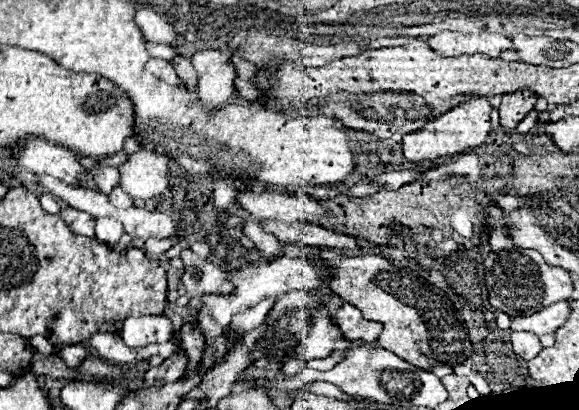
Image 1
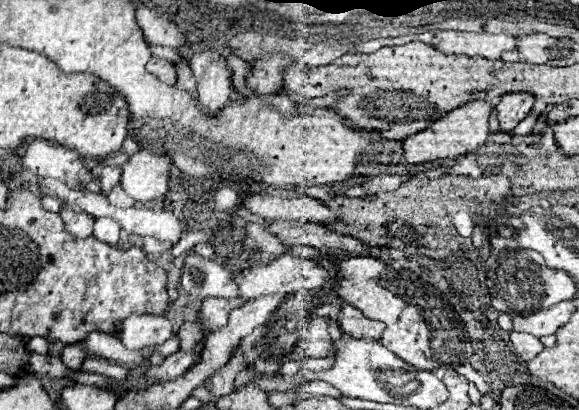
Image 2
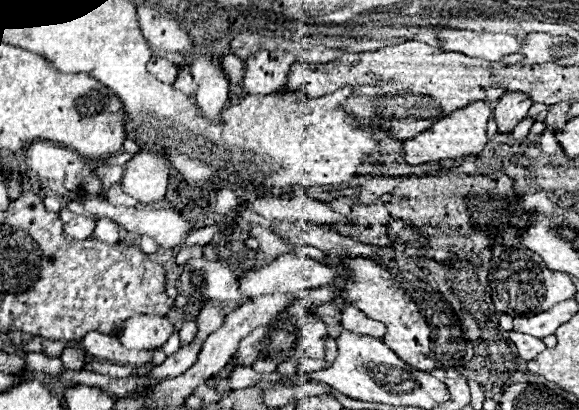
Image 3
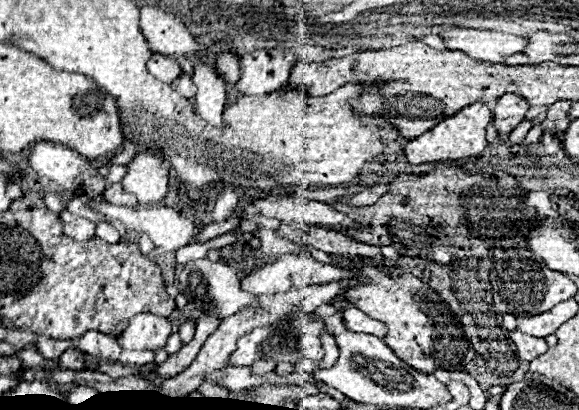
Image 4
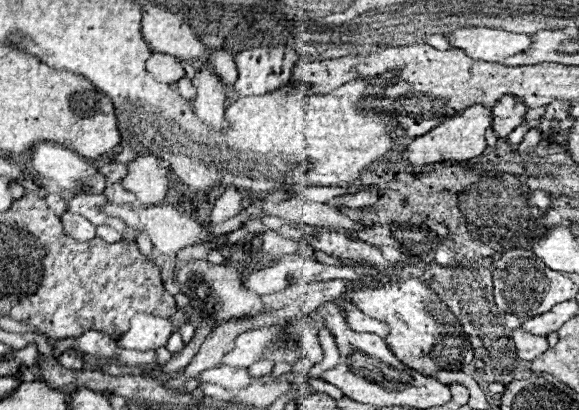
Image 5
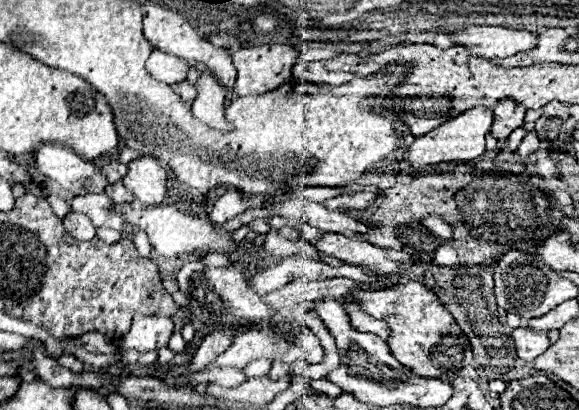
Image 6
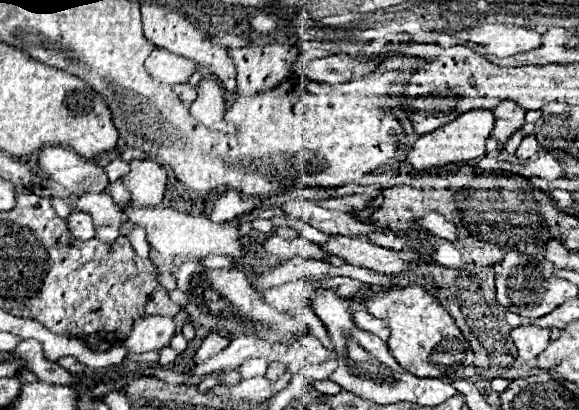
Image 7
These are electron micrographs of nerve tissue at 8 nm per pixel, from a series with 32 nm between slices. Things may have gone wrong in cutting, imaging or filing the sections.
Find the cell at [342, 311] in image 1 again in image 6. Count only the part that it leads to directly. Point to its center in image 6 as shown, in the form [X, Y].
[361, 322]

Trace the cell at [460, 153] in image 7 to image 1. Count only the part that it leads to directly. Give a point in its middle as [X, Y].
[466, 126]

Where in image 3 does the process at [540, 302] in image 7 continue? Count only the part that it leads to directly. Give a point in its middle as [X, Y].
[522, 286]

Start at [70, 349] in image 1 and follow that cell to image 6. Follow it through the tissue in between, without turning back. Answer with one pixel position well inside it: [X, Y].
[68, 361]

